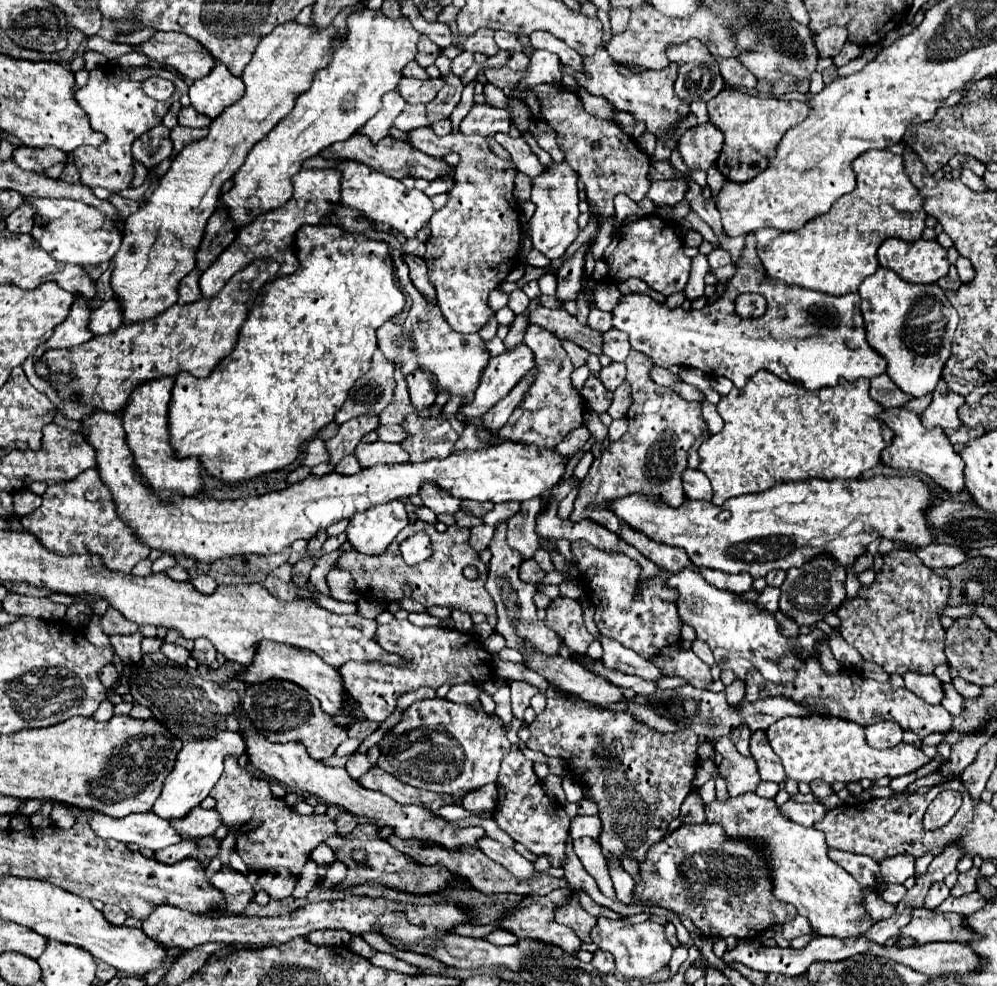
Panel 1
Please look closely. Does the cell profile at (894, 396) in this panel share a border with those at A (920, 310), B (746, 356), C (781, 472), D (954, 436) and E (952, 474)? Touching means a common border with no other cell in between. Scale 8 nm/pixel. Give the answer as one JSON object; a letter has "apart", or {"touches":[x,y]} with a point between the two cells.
{"A":{"touches":[897,385]},"B":{"touches":[877,375]},"C":{"touches":[871,397]},"D":"apart","E":{"touches":[893,407]}}

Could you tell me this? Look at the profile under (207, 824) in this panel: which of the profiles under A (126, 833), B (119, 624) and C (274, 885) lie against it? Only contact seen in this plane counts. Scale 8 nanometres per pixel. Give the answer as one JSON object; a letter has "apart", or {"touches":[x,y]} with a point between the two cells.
{"A":{"touches":[175,829]},"B":"apart","C":"apart"}

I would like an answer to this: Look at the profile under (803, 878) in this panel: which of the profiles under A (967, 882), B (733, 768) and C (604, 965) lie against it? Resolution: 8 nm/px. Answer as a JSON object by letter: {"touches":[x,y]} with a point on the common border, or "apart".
{"A":"apart","B":{"touches":[742,794]},"C":"apart"}

